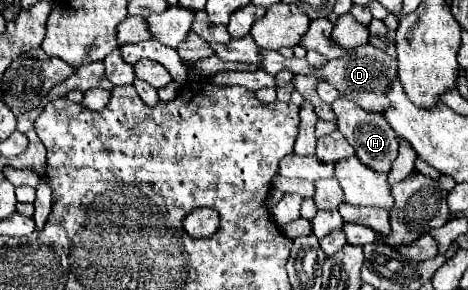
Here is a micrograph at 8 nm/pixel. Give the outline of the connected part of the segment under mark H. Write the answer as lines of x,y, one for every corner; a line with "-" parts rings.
339,97
331,107
333,107
335,117
337,117
337,129
353,145
359,161
365,163
367,167
373,167
373,171
387,173
397,157
399,141
397,141
397,133
389,127
389,123
385,123
385,117
369,113
345,97

